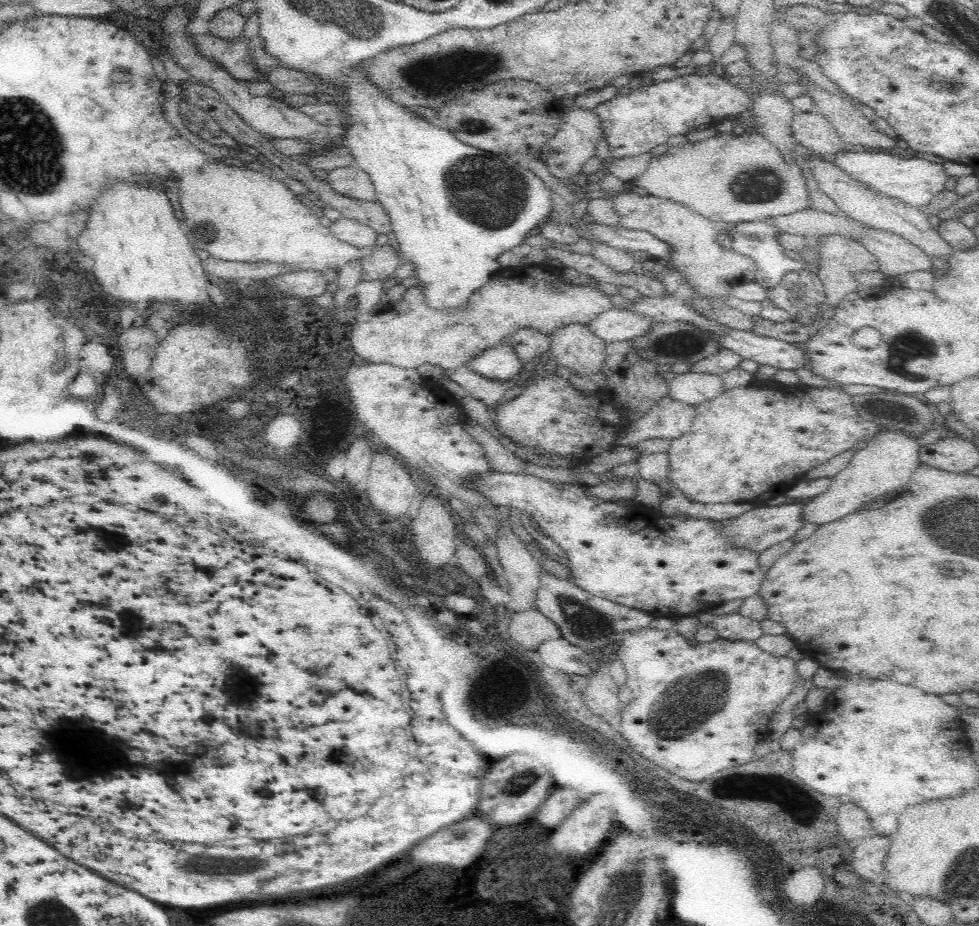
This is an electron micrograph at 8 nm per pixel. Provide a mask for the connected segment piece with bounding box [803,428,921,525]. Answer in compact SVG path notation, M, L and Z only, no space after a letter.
M880 428L863 449L855 450L847 466L831 478L830 487L824 493L812 497L809 502L803 505L803 520L818 525L828 524L856 513L864 503L874 502L879 498L881 499L884 494L903 490L920 463L918 458L920 447L921 445L916 443L915 436L899 430Z

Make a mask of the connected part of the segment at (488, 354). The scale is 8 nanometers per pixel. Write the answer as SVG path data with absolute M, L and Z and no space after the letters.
M504 342L480 352L465 366L486 378L508 382L517 378L523 365L511 343Z

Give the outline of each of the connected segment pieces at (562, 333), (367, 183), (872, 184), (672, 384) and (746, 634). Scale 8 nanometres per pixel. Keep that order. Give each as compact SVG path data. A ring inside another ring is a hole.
M564 324L549 336L551 357L579 376L589 376L602 368L606 343L586 324Z
M354 164L330 170L327 172L325 181L336 192L348 198L364 201L374 201L377 198L375 186L369 174Z
M843 151L831 157L846 174L860 183L870 187L872 191L882 193L892 199L902 200L912 207L921 208L942 190L948 180L946 171L940 163L932 163L915 157L900 158L888 152L851 152Z
M686 372L674 374L669 382L668 395L674 400L697 407L706 400L714 400L724 391L724 382L720 374L702 374L701 372Z
M705 611L699 614L699 624L716 629L715 640L755 641L763 635L759 621L746 618L738 613L710 616Z

